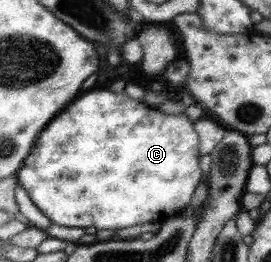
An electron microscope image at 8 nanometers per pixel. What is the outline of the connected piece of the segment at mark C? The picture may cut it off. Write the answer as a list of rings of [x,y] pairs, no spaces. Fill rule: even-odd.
[[[92,89],[87,90],[81,96],[65,110],[62,112],[53,122],[51,122],[51,126],[49,126],[49,130],[45,130],[45,134],[39,138],[37,141],[36,149],[33,150],[29,159],[26,160],[25,166],[20,170],[18,177],[20,180],[20,185],[23,188],[26,188],[32,199],[37,203],[37,206],[53,220],[55,224],[60,224],[61,226],[68,226],[69,228],[91,228],[91,226],[96,227],[98,230],[119,230],[121,228],[129,228],[129,226],[137,226],[137,224],[145,224],[145,222],[160,222],[162,223],[164,220],[171,219],[173,217],[177,217],[183,213],[185,208],[191,204],[191,198],[193,198],[193,192],[195,192],[195,188],[197,188],[197,184],[199,184],[199,180],[201,180],[201,166],[199,166],[199,135],[195,132],[194,121],[190,120],[185,113],[179,114],[165,114],[162,111],[153,110],[153,108],[147,108],[145,104],[141,104],[141,101],[130,97],[125,91],[121,93],[113,92],[110,89]]]

